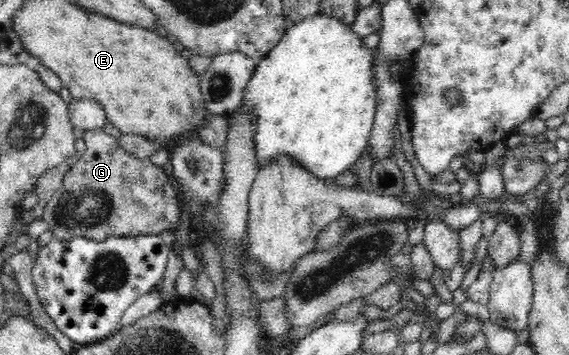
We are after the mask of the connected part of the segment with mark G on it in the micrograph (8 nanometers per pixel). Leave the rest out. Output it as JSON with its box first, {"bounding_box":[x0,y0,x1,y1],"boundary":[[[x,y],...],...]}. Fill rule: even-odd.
{"bounding_box":[43,129,182,241],"boundary":[[[103,129],[84,133],[84,155],[64,175],[60,187],[46,207],[43,220],[54,237],[71,240],[87,237],[104,241],[110,236],[138,237],[172,230],[179,225],[182,202],[175,181],[150,159],[140,159],[126,152],[118,139]]]}

